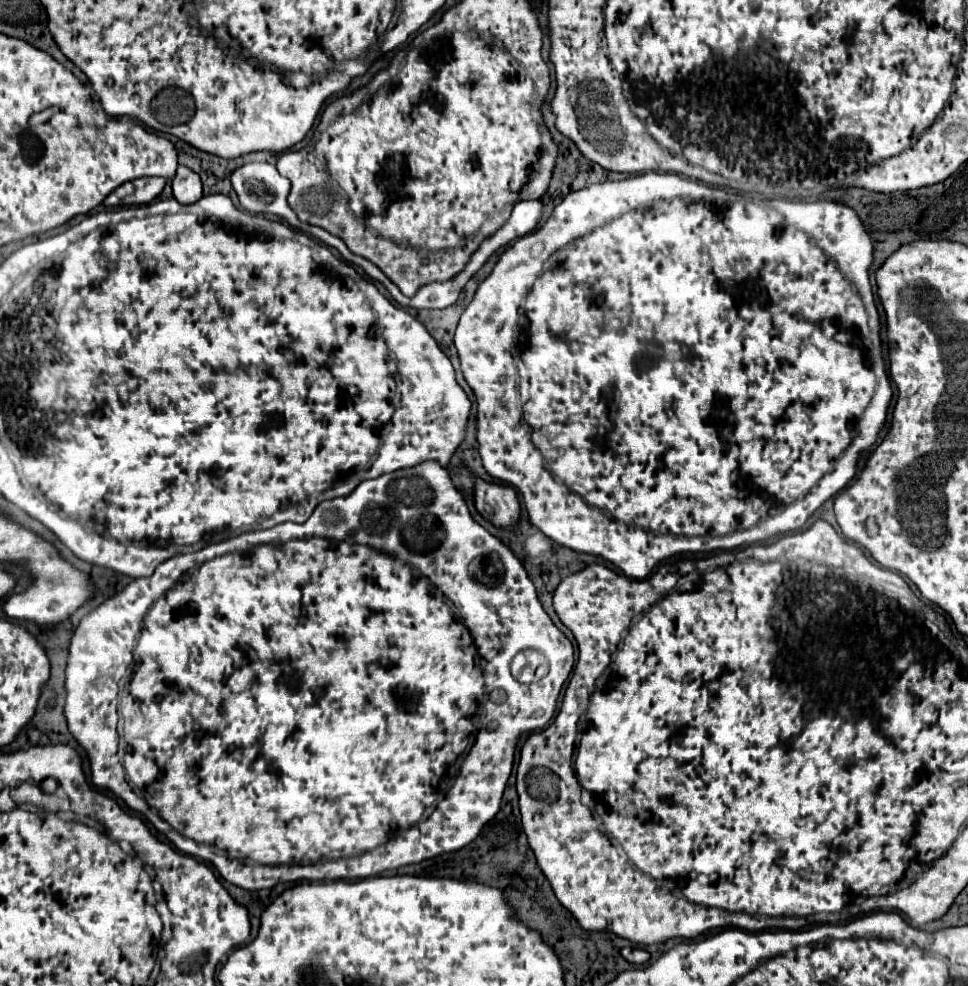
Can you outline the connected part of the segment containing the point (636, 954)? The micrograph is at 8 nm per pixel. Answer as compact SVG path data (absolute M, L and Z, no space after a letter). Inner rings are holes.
M625 947L625 949L621 949L621 955L629 963L637 963L637 965L641 965L641 963L645 963L649 959L649 951L645 951L643 947Z

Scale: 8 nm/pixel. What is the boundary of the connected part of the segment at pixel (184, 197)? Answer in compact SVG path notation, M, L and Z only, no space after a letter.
M179 165L171 187L173 187L175 199L181 201L183 205L191 205L193 201L199 201L201 195L203 195L199 175L195 171L191 171L189 167L185 167L185 165Z

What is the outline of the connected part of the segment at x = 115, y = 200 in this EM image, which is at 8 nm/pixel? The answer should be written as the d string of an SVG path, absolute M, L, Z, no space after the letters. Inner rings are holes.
M143 177L133 179L121 187L117 187L105 201L105 207L117 207L117 205L147 205L151 203L161 191L163 191L165 179L161 177Z

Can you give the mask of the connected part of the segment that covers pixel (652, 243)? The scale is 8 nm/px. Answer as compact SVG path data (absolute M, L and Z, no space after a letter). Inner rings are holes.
M655 172L632 175L625 181L592 184L569 193L553 209L545 225L539 231L517 239L501 255L491 275L479 283L479 289L463 311L455 331L455 347L461 359L461 369L477 399L479 453L483 467L493 479L507 481L521 493L529 521L547 537L573 551L599 555L625 571L627 577L645 579L657 563L665 561L663 557L707 553L717 549L717 543L711 541L701 541L701 547L693 549L693 541L677 541L681 535L719 537L725 533L743 531L743 535L733 535L733 541L729 541L729 549L733 549L743 543L763 541L777 533L789 533L789 529L801 529L815 509L819 509L853 479L859 455L875 443L893 395L883 365L879 315L869 285L873 245L853 209L827 199L812 202L811 193L795 191L799 189L781 189L779 195L763 193L751 185L731 179L726 188L717 188L674 173ZM522 304L527 319L529 345L525 351L521 351L521 379L518 383L515 364L518 360L512 352Z

